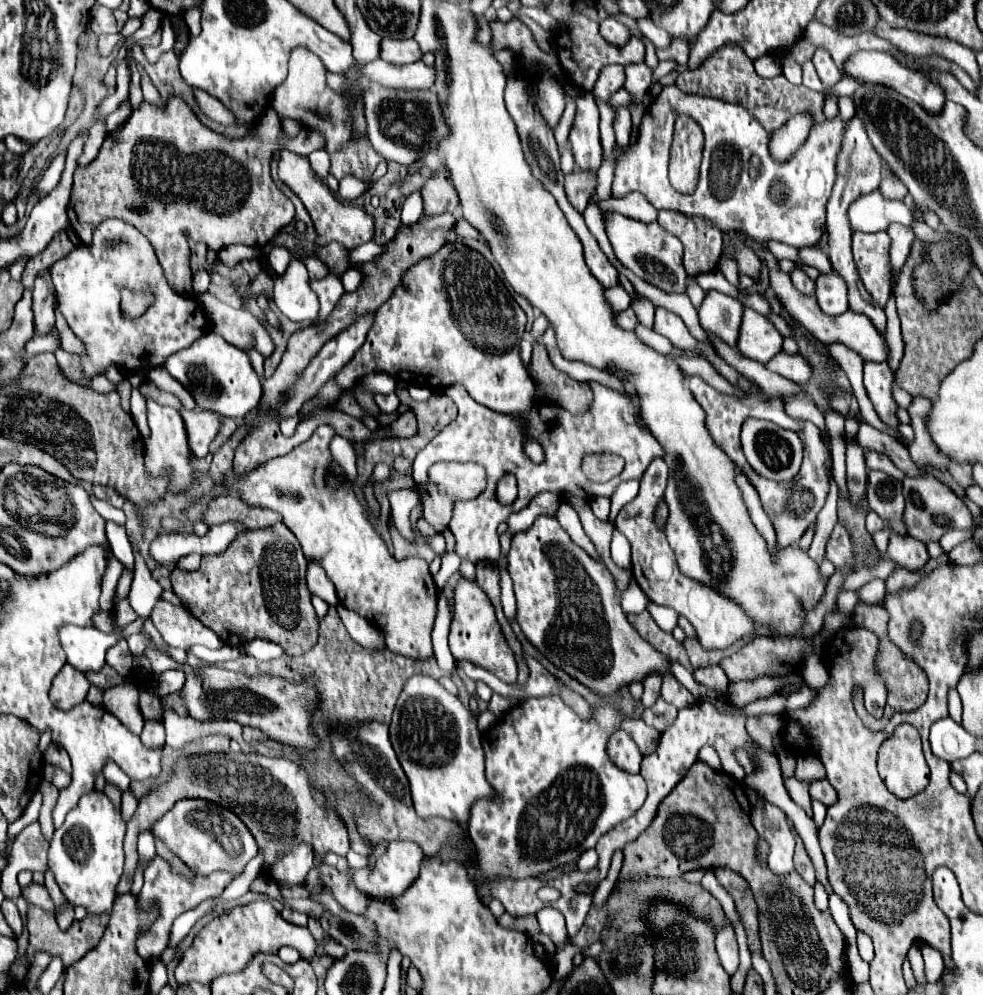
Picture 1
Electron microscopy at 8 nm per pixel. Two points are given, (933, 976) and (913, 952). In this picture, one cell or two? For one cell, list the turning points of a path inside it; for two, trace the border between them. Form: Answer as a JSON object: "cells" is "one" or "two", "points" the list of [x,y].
{"cells":"two","points":[[919,942],[919,948],[924,962],[924,980]]}

